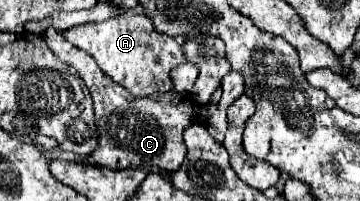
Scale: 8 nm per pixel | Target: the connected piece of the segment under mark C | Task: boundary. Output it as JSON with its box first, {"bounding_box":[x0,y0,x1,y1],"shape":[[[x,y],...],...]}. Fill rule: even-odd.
{"bounding_box":[42,27,194,171],"shape":[[[48,27],[42,35],[50,51],[74,67],[88,87],[98,127],[98,147],[88,157],[88,165],[100,165],[108,169],[164,169],[176,171],[180,169],[186,157],[186,145],[182,141],[184,129],[194,121],[194,99],[190,93],[154,93],[148,97],[134,97],[122,85],[114,83],[108,75],[100,71],[96,61],[82,49],[70,45],[64,35],[60,35],[54,27]]]}

